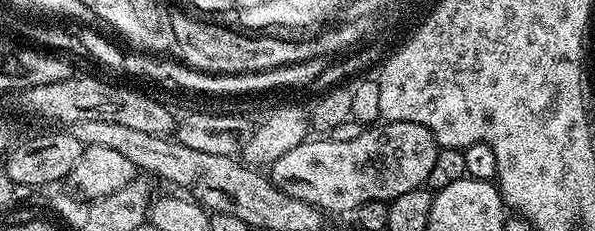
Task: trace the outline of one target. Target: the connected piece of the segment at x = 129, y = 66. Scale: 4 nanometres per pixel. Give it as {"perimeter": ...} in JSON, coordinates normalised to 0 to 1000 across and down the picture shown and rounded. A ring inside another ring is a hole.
{"perimeter":[[[133,126],[129,134],[129,156],[136,182],[138,212],[145,234],[150,229],[161,273],[198,320],[208,320],[225,338],[239,338],[266,364],[276,359],[282,372],[296,372],[319,398],[373,416],[376,407],[420,407],[424,398],[444,398],[447,390],[461,390],[464,381],[494,390],[497,368],[511,364],[511,355],[504,355],[501,277],[472,286],[467,299],[450,299],[437,316],[350,320],[336,303],[323,299],[319,286],[299,260],[289,268],[282,260],[286,251],[271,251],[249,229],[237,229],[229,216],[213,216],[215,225],[205,225],[178,160],[155,130]]]}

